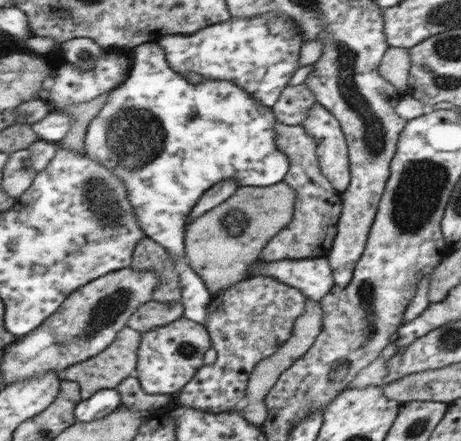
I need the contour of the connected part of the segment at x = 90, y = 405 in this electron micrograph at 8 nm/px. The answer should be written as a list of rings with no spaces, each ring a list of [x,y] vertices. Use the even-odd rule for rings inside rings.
[[[116,389],[100,390],[90,399],[78,404],[74,415],[78,422],[89,422],[101,419],[119,409],[119,393]]]

